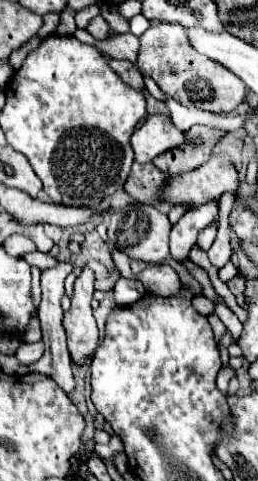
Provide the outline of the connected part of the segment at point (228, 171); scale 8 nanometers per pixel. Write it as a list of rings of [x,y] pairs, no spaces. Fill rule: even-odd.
[[[213,155],[195,171],[179,177],[169,177],[169,183],[171,185],[165,189],[167,203],[187,203],[189,209],[195,209],[209,199],[219,199],[223,191],[237,191],[239,177],[227,155]]]

